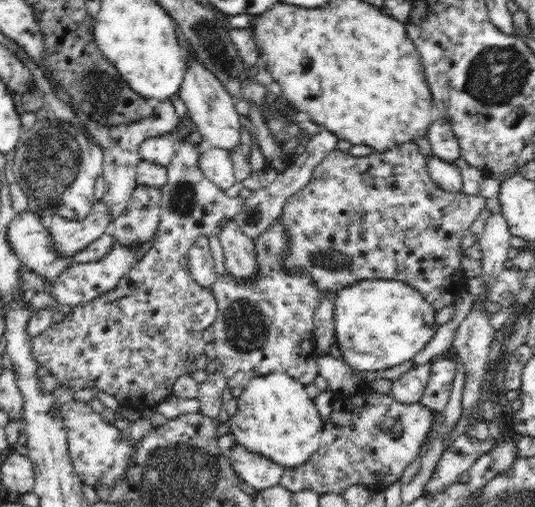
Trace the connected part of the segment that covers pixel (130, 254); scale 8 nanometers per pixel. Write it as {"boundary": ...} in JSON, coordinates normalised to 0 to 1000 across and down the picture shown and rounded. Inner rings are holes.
{"boundary":[[[215,473],[209,489],[202,493],[202,501],[194,501],[194,509],[183,511],[179,517],[159,517],[135,523],[125,529],[99,560],[97,568],[84,564],[79,558],[79,546],[64,538],[52,529],[41,529],[39,562],[47,578],[62,580],[71,574],[82,578],[97,578],[101,588],[114,600],[116,606],[125,609],[157,602],[170,592],[176,592],[196,578],[207,576],[221,564],[226,548],[243,536],[243,531],[262,515],[258,509],[258,481],[243,481],[232,485],[226,477]]]}

